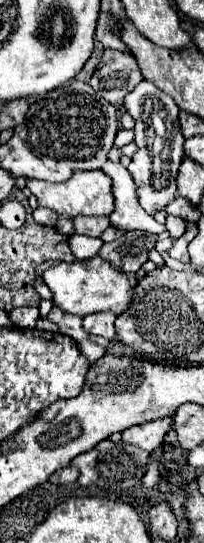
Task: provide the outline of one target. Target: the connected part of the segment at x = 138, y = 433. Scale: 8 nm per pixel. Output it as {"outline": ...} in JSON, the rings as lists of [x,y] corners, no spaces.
{"outline":[[[160,418],[160,420],[146,422],[142,426],[132,426],[126,432],[122,432],[122,442],[124,444],[134,444],[142,450],[152,452],[164,442],[164,436],[168,432],[170,422],[172,422],[172,418]]]}

